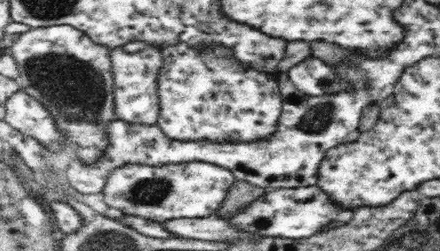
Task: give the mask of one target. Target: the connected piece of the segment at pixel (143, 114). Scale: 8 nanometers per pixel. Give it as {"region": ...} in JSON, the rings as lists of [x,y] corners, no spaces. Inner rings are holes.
{"region":[[[142,41],[129,42],[122,48],[110,51],[113,70],[114,115],[130,124],[156,125],[159,119],[156,80],[162,67],[161,49]]]}

